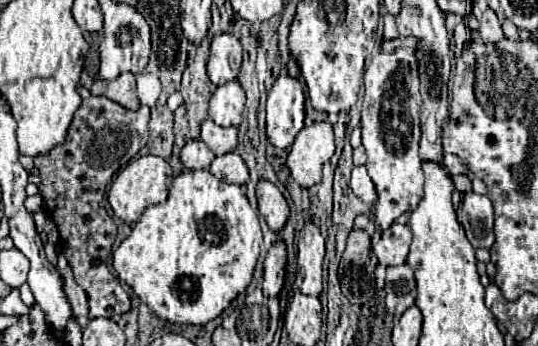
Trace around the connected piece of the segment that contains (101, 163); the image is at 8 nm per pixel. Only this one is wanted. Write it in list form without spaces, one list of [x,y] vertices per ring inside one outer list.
[[[78,86],[78,94],[82,96],[82,104],[74,114],[66,140],[48,154],[34,158],[34,166],[42,178],[38,194],[44,200],[44,212],[48,212],[58,226],[62,252],[72,260],[74,280],[88,296],[92,318],[112,318],[130,310],[130,298],[108,270],[116,226],[106,212],[104,196],[108,182],[124,164],[120,160],[132,160],[136,152],[146,146],[150,108],[140,106],[140,110],[132,112],[104,96],[92,96],[84,86]]]

